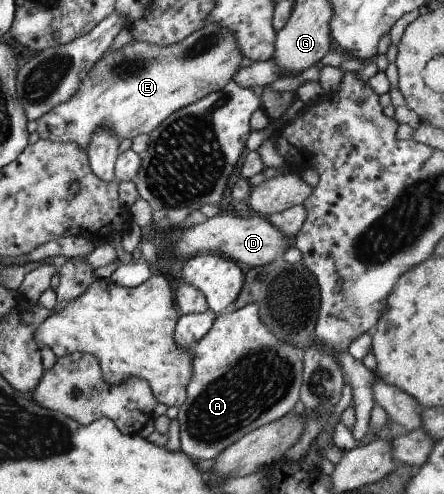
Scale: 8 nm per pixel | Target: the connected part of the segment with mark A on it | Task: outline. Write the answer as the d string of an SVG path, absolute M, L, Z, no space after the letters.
M250 303L242 308L230 308L223 313L220 313L212 328L200 339L200 342L196 344L191 350L195 356L193 360L193 377L187 386L187 399L182 406L179 406L179 413L177 418L180 423L180 446L188 456L191 456L193 460L212 460L215 459L220 453L224 452L229 446L237 443L240 439L243 439L247 434L252 431L258 430L264 425L270 424L270 422L278 420L280 417L292 412L294 404L300 399L300 387L303 383L303 356L306 352L306 347L299 347L293 345L288 341L282 340L280 336L276 336L266 324L262 322L259 313L259 304Z

